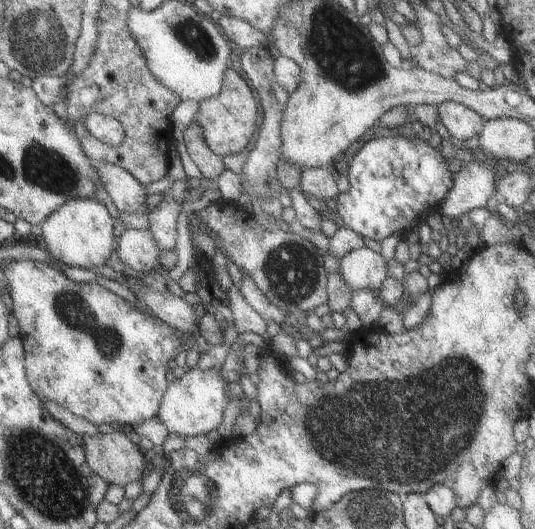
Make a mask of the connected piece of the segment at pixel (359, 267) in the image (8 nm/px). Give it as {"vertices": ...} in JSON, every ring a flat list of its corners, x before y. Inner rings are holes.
{"vertices":[[365,246,344,254,337,270,351,290,378,289,388,276,386,260]]}

